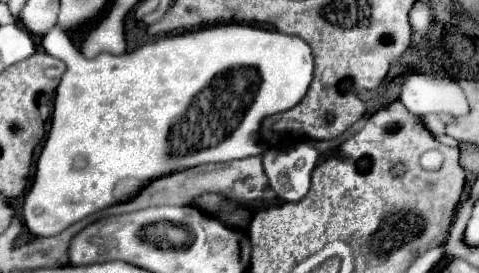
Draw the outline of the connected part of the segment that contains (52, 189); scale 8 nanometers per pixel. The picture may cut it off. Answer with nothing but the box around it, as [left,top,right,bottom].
[23,24,279,236]

